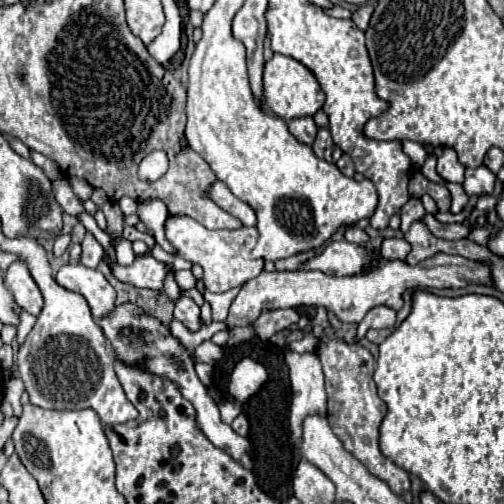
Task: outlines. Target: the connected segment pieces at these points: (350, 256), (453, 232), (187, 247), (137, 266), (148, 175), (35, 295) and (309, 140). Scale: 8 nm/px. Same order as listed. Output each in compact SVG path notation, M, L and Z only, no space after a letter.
M334 241L334 243L328 243L322 249L322 253L308 259L302 265L302 269L304 271L316 269L328 275L360 275L362 265L370 261L370 255L372 255L370 249L360 247L356 243Z
M424 215L422 221L428 225L428 229L440 237L440 239L466 239L468 233L472 231L470 225L466 223L452 223L452 225L444 225L440 221L436 221L432 215Z
M170 217L166 221L166 237L178 249L178 255L182 259L194 261L206 271L206 289L212 293L242 285L260 275L264 269L264 259L250 257L250 247L254 247L258 241L258 231L254 227L240 227L236 231L210 231L190 217Z
M136 257L136 261L130 267L120 267L120 265L112 267L112 273L118 281L148 289L162 289L162 279L166 271L168 265L156 261L154 257Z
M156 149L142 159L138 176L143 181L156 181L166 173L166 169L168 169L168 157L164 151Z
M14 261L6 271L6 287L12 291L14 301L28 313L38 315L42 311L42 293L32 279L28 265L24 261Z
M300 117L300 119L292 119L288 121L288 131L304 145L312 145L318 133L318 127L314 123L312 117Z

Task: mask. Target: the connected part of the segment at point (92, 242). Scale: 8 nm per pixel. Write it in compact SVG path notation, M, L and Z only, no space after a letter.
M86 233L84 241L82 241L82 255L80 255L78 263L84 265L84 267L92 267L94 269L94 267L98 267L98 263L102 261L102 257L104 257L104 251L98 245L98 241L94 239L94 235Z

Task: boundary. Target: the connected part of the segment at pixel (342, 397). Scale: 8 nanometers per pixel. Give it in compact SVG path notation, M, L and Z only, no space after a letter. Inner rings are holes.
M332 339L326 345L320 345L318 355L326 375L328 421L332 431L344 443L344 449L350 451L356 459L360 459L372 475L388 483L388 487L396 495L402 495L404 491L410 489L410 477L402 467L398 467L394 461L384 457L378 447L378 429L388 409L384 401L378 397L376 383L372 381L372 375L376 369L374 357L362 345L348 345L340 339ZM332 387L334 387L334 409L332 409Z

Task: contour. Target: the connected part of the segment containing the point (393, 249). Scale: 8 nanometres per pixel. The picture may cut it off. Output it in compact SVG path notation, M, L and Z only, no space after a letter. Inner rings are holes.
M388 237L382 241L380 253L384 257L384 261L394 261L394 259L404 259L410 251L410 245L404 239L396 239L396 237Z

